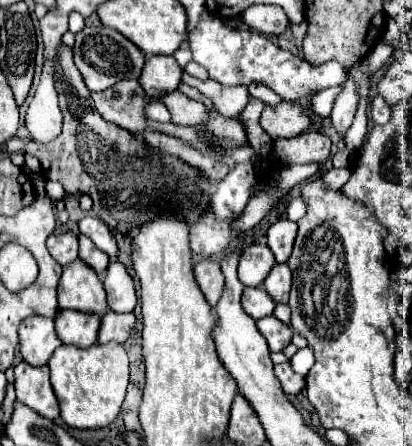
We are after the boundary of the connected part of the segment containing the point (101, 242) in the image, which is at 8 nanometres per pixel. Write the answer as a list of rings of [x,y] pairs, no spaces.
[[[87,215],[79,221],[79,233],[87,235],[101,251],[105,251],[111,259],[115,259],[117,255],[117,243],[115,237],[111,235],[109,227],[95,215]]]

